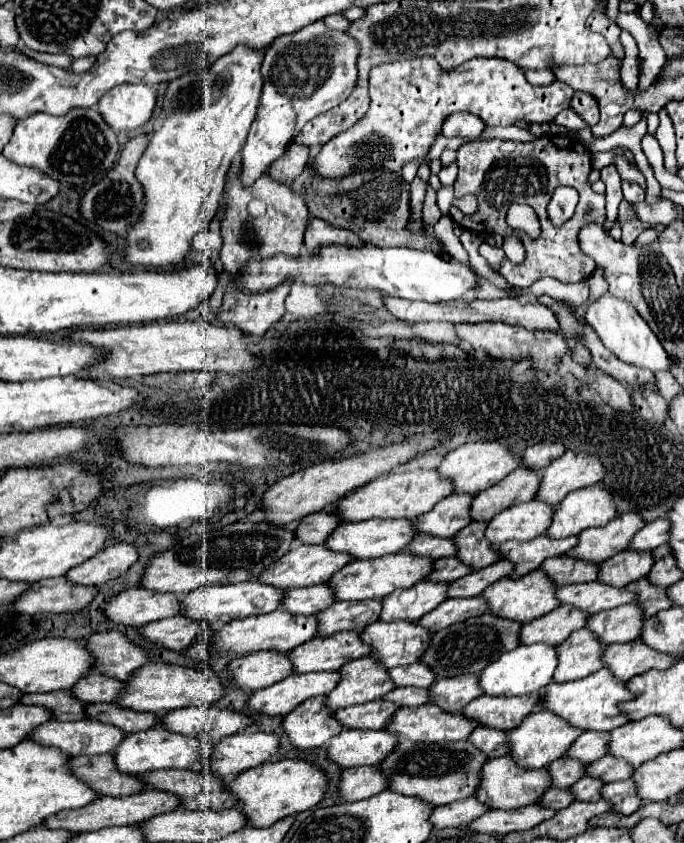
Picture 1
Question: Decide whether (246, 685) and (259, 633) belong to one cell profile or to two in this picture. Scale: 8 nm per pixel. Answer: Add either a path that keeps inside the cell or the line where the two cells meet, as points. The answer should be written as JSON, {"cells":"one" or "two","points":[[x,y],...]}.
{"cells":"two","points":[[232,657],[246,655],[247,653],[254,653],[255,651],[262,650],[288,652]]}

